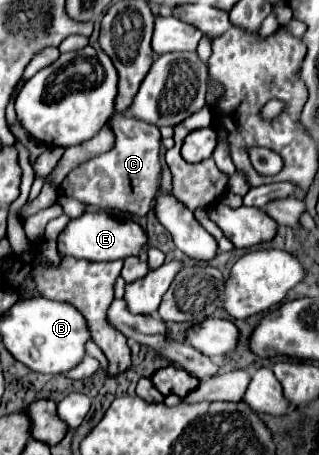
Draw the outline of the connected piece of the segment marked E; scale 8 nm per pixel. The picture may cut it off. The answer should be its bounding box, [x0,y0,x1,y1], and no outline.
[57,212,147,262]

